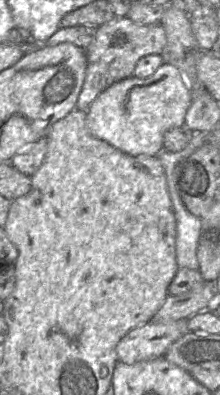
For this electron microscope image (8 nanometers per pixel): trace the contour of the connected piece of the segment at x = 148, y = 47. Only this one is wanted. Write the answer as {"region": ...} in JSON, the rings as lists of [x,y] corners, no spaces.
{"region":[[[128,16],[115,17],[97,27],[96,34],[86,47],[86,76],[77,99],[76,108],[87,113],[95,98],[107,87],[133,76],[137,61],[150,54],[160,54],[166,44],[166,33],[161,22],[141,25]]]}

